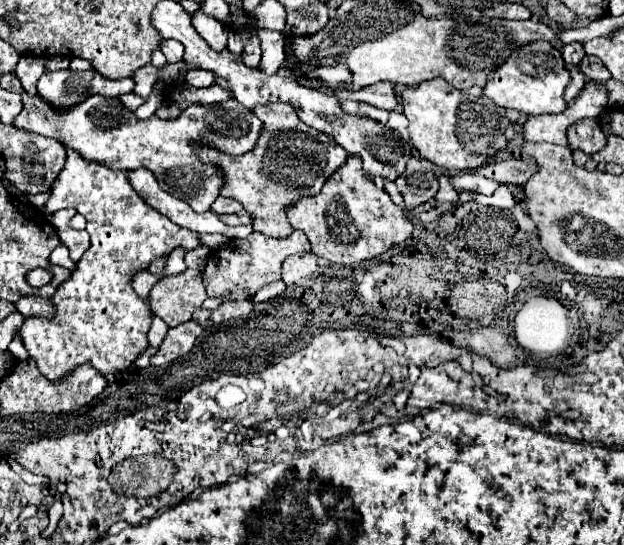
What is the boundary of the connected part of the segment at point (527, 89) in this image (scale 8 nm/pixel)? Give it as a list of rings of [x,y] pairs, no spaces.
[[[530,42],[516,48],[490,76],[484,84],[484,96],[496,106],[514,108],[528,116],[536,114],[556,114],[566,108],[564,88],[570,82],[570,72],[564,66],[560,52],[550,42]]]

